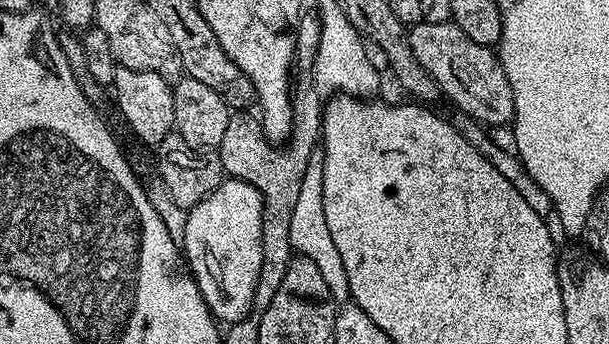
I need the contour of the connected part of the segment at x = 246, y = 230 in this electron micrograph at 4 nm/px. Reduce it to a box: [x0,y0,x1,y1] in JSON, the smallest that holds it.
[180,177,261,324]

